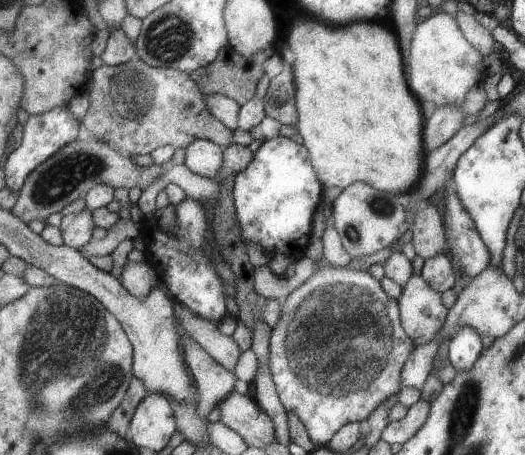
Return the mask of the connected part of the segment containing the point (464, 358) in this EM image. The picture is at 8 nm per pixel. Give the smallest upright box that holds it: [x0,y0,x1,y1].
[449,327,484,372]

